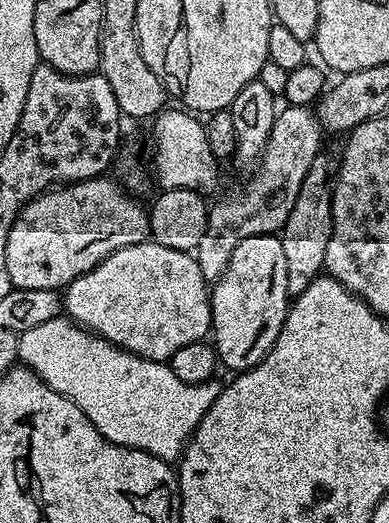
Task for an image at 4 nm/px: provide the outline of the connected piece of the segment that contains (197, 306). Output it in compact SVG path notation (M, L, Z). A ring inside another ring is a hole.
M150 239L109 255L97 263L93 271L73 279L73 283L65 286L61 305L75 324L150 361L170 362L171 356L181 351L181 347L204 340L211 331L209 282L201 275L201 267L194 256L185 251L173 251L173 247L161 247L161 243Z

